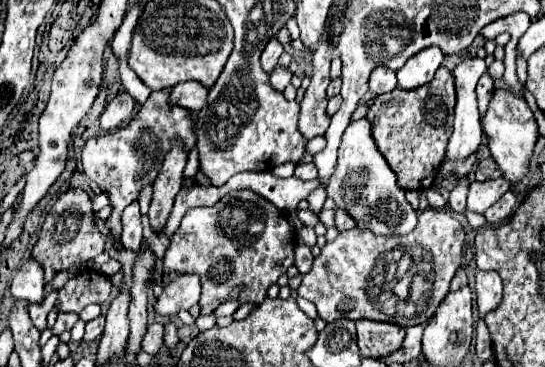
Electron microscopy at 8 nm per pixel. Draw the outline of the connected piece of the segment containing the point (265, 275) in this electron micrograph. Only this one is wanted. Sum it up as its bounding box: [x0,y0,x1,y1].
[164,189,294,305]

